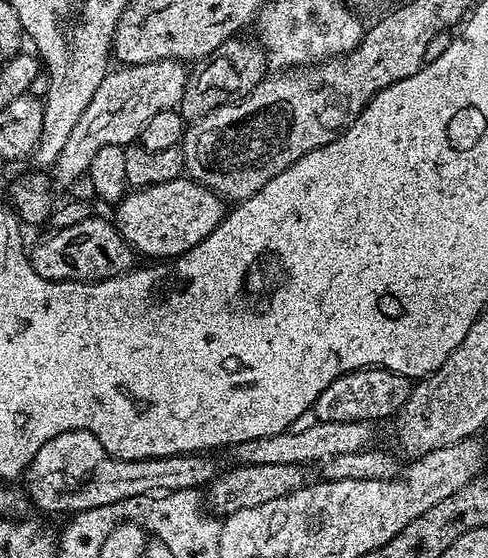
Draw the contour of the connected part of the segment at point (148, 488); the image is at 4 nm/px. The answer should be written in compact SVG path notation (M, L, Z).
M69 430L56 435L34 454L24 471L26 490L42 510L71 516L86 509L116 504L128 497L159 492L202 488L219 473L220 467L202 452L169 454L167 458L120 460L104 448L93 430Z

